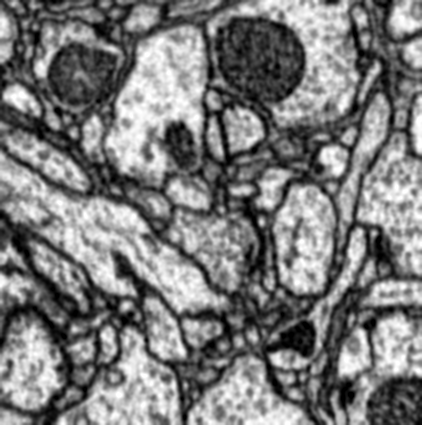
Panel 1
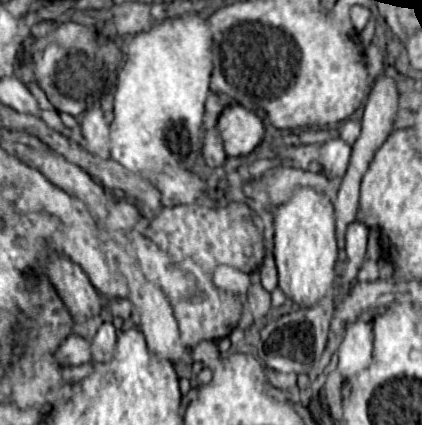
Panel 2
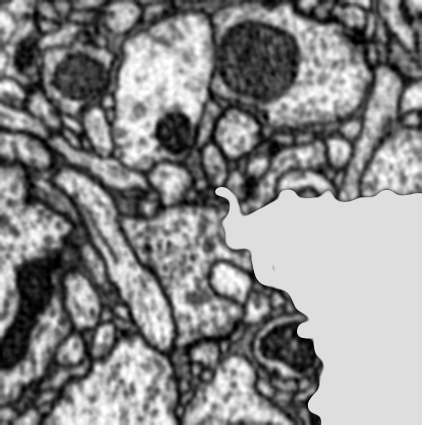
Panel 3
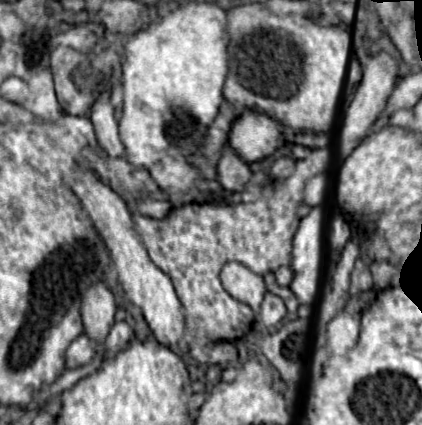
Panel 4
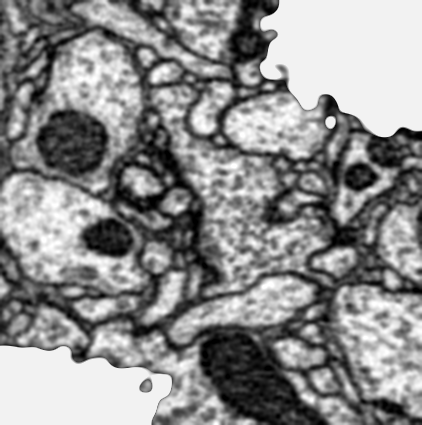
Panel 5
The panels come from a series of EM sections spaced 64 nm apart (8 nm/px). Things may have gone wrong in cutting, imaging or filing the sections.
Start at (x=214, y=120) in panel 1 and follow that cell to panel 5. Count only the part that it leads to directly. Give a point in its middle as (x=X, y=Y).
(x=176, y=201)

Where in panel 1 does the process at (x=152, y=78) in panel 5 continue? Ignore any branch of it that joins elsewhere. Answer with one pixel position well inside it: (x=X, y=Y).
(x=332, y=161)

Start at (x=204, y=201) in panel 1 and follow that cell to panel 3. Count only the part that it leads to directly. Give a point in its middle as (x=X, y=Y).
(x=173, y=181)

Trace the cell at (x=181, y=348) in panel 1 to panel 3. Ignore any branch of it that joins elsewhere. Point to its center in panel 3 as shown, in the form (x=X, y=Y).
(x=138, y=287)

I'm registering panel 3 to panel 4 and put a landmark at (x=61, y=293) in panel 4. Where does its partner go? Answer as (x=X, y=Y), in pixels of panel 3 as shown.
(x=48, y=292)

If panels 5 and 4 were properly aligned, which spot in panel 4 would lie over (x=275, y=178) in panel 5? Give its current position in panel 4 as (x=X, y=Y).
(x=269, y=271)

